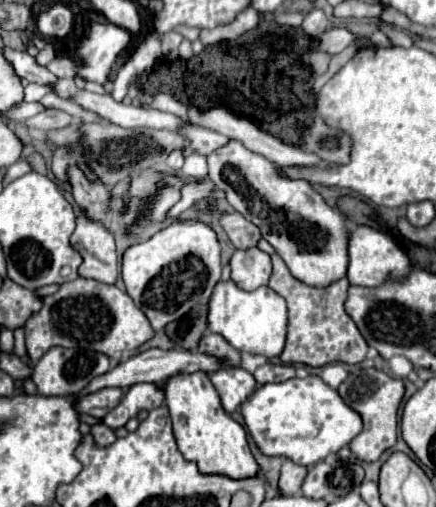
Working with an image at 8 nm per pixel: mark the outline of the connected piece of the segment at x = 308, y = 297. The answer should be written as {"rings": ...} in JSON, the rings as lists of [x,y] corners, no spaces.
{"rings":[[[271,259],[271,261],[273,261],[273,273],[269,279],[269,287],[275,293],[279,293],[289,307],[287,345],[281,353],[281,361],[285,365],[303,363],[309,367],[323,367],[333,361],[343,361],[343,363],[363,361],[369,345],[359,333],[355,321],[351,321],[351,317],[347,317],[345,313],[349,281],[341,279],[325,289],[315,289],[297,281],[281,259]]]}

